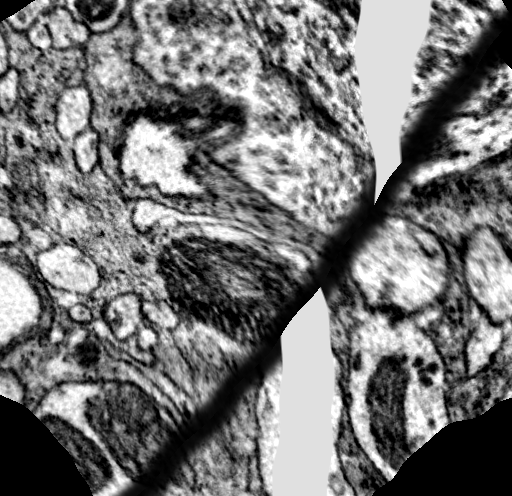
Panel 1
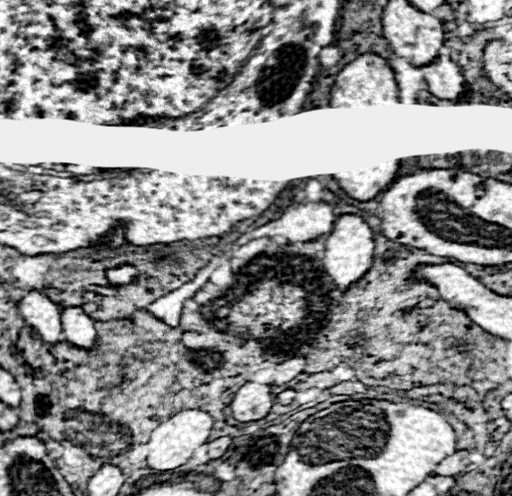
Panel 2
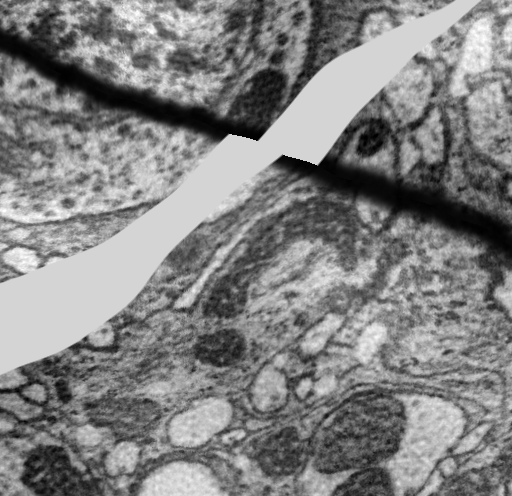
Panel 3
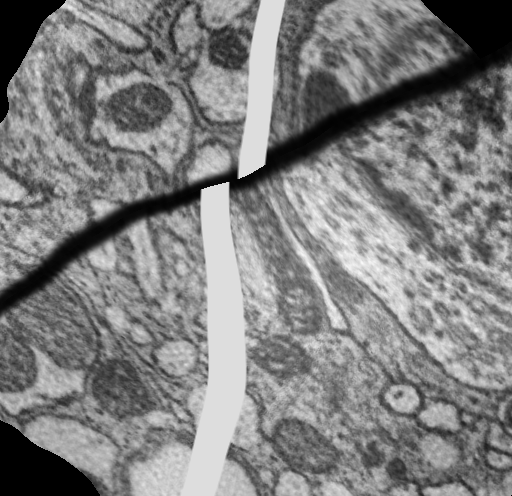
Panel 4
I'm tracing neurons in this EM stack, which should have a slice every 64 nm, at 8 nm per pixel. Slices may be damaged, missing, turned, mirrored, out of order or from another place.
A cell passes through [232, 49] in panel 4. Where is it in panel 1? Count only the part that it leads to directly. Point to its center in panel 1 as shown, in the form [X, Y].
[392, 266]

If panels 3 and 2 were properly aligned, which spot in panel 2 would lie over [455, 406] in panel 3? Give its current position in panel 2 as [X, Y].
[439, 418]

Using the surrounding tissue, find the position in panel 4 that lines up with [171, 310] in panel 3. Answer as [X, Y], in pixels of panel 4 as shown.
[343, 340]

